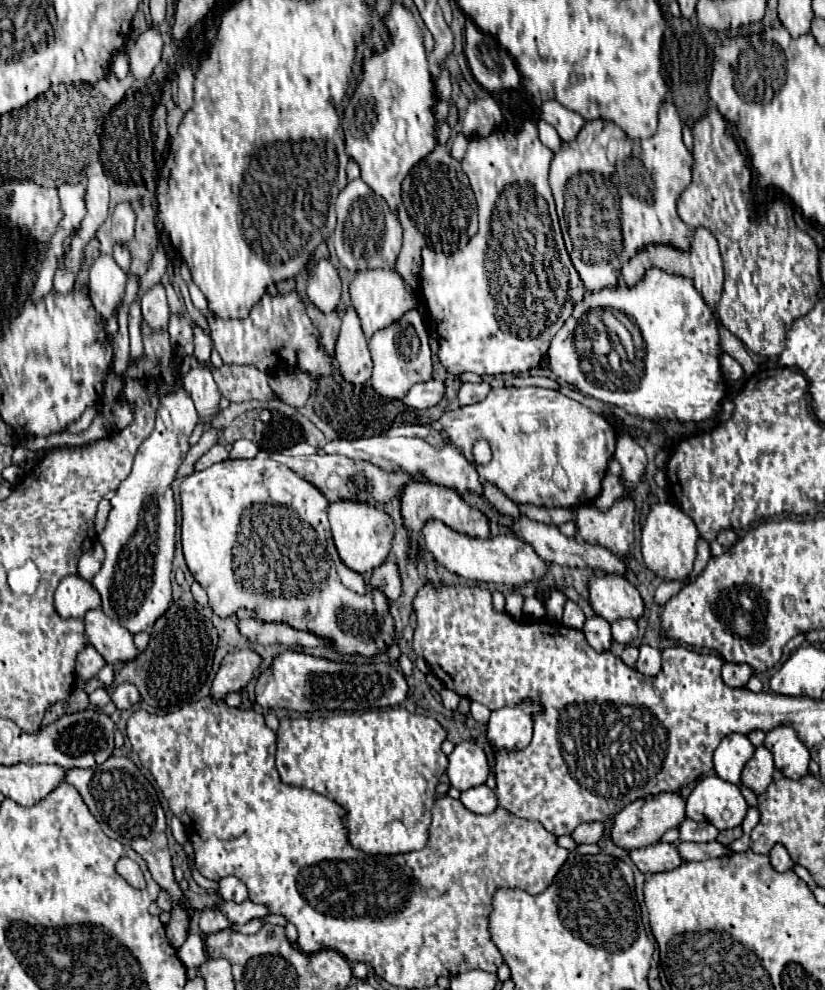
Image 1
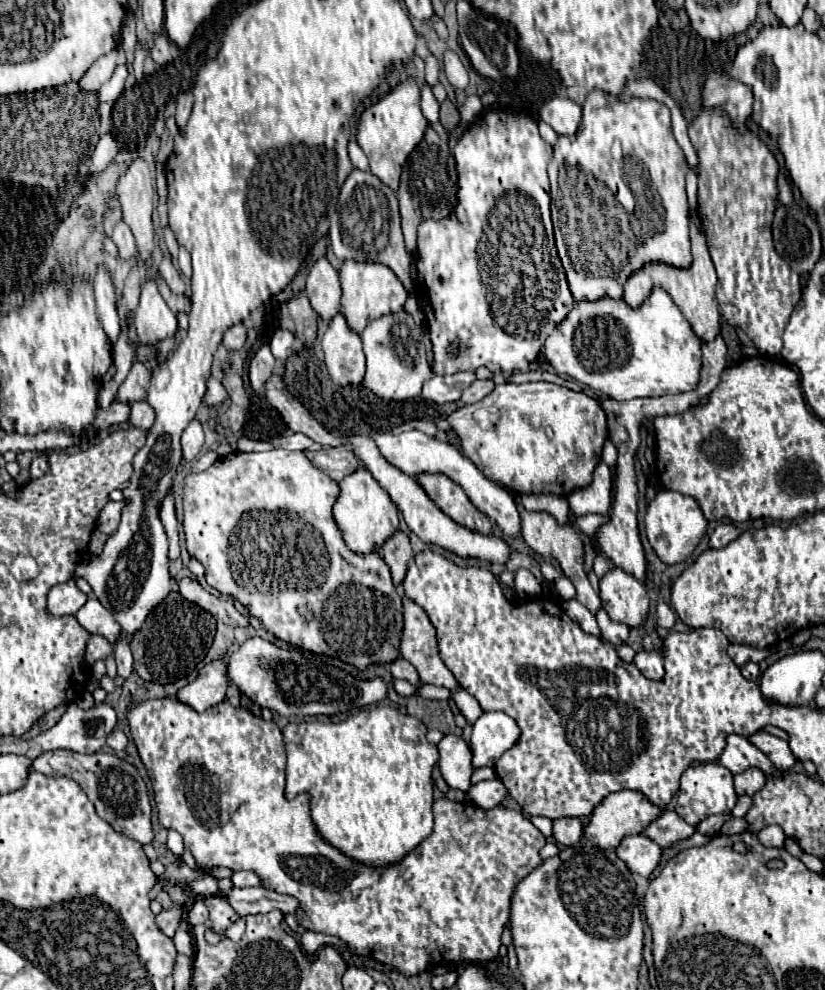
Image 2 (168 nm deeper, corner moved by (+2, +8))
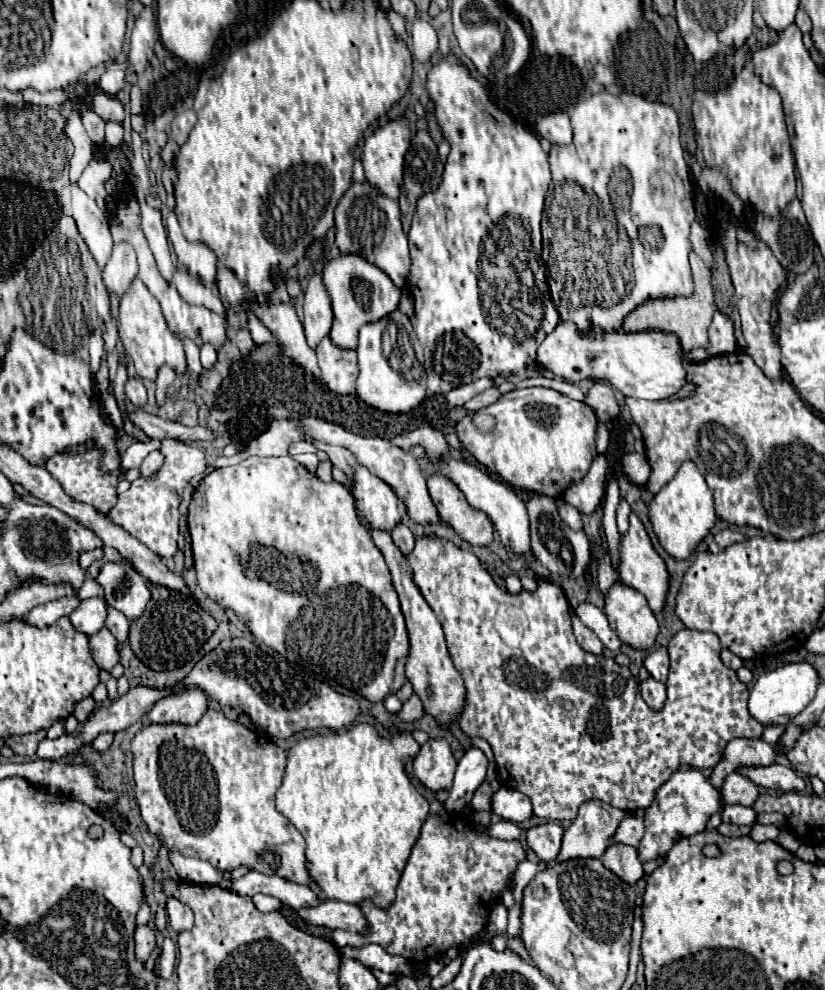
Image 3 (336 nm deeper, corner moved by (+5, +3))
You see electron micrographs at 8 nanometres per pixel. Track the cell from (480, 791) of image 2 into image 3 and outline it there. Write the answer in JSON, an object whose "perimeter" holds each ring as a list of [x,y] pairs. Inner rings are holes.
{"perimeter":[[[502,786],[492,794],[492,814],[512,822],[526,822],[532,816],[530,800],[522,792]]]}

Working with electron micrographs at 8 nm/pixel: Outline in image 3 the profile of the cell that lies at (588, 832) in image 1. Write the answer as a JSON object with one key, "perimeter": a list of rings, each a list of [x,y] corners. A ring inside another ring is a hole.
{"perimeter":[[[546,822],[546,824],[534,826],[526,832],[526,844],[530,850],[534,850],[538,854],[540,860],[552,862],[552,860],[556,860],[556,856],[560,852],[562,836],[564,836],[564,828],[560,824]]]}

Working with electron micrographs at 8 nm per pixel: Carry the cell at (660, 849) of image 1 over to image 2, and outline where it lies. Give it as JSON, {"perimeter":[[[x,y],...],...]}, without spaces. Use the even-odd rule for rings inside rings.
{"perimeter":[[[645,835],[625,837],[615,851],[617,857],[625,861],[629,871],[641,877],[649,877],[651,871],[659,865],[659,857],[661,857],[661,847],[651,839],[647,839]]]}

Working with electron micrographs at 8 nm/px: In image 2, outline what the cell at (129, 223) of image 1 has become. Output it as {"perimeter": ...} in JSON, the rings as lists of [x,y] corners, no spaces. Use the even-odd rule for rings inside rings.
{"perimeter":[[[119,221],[119,223],[115,225],[115,231],[113,231],[111,239],[115,241],[115,245],[117,245],[117,249],[119,249],[119,259],[121,259],[121,261],[129,261],[129,259],[133,259],[133,257],[137,255],[135,237],[133,237],[131,229],[129,229],[123,221]]]}

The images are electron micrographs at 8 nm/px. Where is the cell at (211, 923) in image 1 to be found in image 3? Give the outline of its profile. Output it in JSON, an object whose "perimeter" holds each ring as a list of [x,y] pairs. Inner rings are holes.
{"perimeter":[[[176,898],[168,900],[166,912],[168,912],[168,922],[176,932],[184,932],[184,930],[190,930],[194,926],[194,912],[190,910],[190,906],[182,904]]]}

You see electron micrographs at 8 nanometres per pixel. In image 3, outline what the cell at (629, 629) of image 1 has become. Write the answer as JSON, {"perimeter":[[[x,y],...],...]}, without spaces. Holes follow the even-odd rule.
{"perimeter":[[[580,602],[576,608],[574,608],[576,616],[590,628],[594,630],[594,634],[602,640],[602,644],[612,650],[612,652],[618,652],[622,642],[620,638],[616,636],[616,632],[608,626],[608,620],[604,616],[604,612],[600,608],[596,608],[592,602]]]}

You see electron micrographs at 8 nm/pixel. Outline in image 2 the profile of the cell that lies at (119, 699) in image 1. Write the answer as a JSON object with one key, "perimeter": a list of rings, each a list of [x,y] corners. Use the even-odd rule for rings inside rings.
{"perimeter":[[[119,637],[117,643],[113,643],[113,655],[115,655],[119,677],[127,679],[133,671],[133,657],[131,657],[131,651],[129,651],[129,639]]]}

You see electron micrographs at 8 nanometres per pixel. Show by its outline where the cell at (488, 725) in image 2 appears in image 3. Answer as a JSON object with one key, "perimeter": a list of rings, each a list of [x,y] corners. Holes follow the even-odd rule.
{"perimeter":[[[468,748],[458,762],[454,786],[450,790],[444,808],[448,812],[462,812],[462,808],[472,800],[474,790],[484,782],[488,770],[488,756],[480,748]]]}

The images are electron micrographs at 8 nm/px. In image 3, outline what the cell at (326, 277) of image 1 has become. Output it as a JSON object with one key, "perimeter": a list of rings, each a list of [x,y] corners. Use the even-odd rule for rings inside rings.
{"perimeter":[[[314,274],[306,286],[306,300],[304,300],[304,332],[306,340],[312,348],[316,348],[330,332],[332,326],[332,304],[322,282],[322,274]]]}

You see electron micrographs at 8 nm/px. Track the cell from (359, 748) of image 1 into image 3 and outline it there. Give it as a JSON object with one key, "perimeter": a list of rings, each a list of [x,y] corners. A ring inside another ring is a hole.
{"perimeter":[[[368,722],[332,734],[314,734],[298,740],[290,748],[286,774],[276,792],[276,810],[306,838],[310,876],[328,898],[348,904],[370,898],[380,908],[388,908],[394,900],[394,890],[410,850],[420,838],[420,828],[428,818],[428,802],[406,774],[406,760],[414,760],[418,752],[420,744],[414,740],[412,732],[380,736]]]}

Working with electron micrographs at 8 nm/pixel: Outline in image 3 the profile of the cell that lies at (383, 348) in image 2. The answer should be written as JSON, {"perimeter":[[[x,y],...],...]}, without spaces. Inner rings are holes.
{"perimeter":[[[396,310],[390,316],[360,328],[356,348],[360,374],[356,390],[366,404],[382,412],[408,412],[426,396],[426,370],[414,356],[414,348],[406,338],[408,332],[404,324],[408,324],[408,318]]]}

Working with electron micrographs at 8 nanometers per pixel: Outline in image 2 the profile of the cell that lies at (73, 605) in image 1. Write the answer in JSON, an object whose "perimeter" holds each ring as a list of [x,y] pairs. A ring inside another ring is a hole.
{"perimeter":[[[75,581],[59,583],[55,585],[47,595],[47,609],[55,617],[63,615],[75,615],[87,601],[87,595],[81,593],[75,585]]]}

